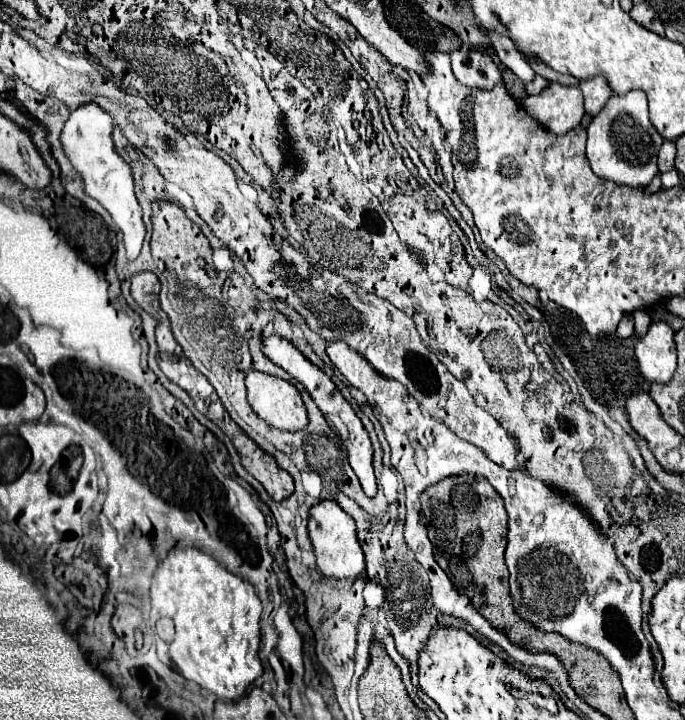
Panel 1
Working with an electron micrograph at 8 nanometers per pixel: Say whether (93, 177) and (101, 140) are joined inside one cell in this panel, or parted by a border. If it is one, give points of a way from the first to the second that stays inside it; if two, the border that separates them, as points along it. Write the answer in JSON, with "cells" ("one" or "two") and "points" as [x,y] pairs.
{"cells":"one","points":[[93,158]]}

